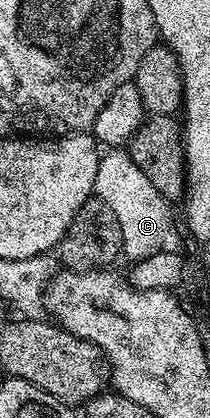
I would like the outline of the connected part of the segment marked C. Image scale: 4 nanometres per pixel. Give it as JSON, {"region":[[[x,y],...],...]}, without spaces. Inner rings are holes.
{"region":[[[112,148],[99,157],[93,195],[102,199],[115,213],[120,225],[123,255],[128,256],[129,261],[142,261],[160,252],[181,251],[184,236],[181,229],[176,228],[169,201],[159,193],[148,176],[136,167],[136,162],[127,151]]]}

